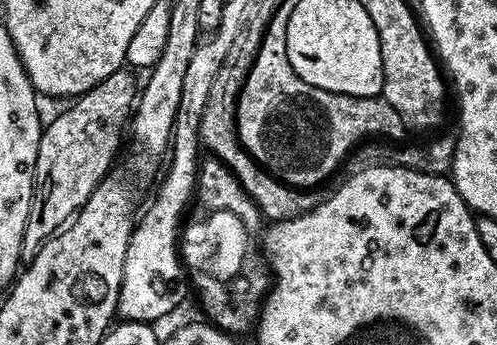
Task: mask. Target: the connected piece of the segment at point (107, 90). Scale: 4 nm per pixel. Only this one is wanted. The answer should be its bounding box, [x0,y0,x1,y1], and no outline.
[22,69,140,253]

